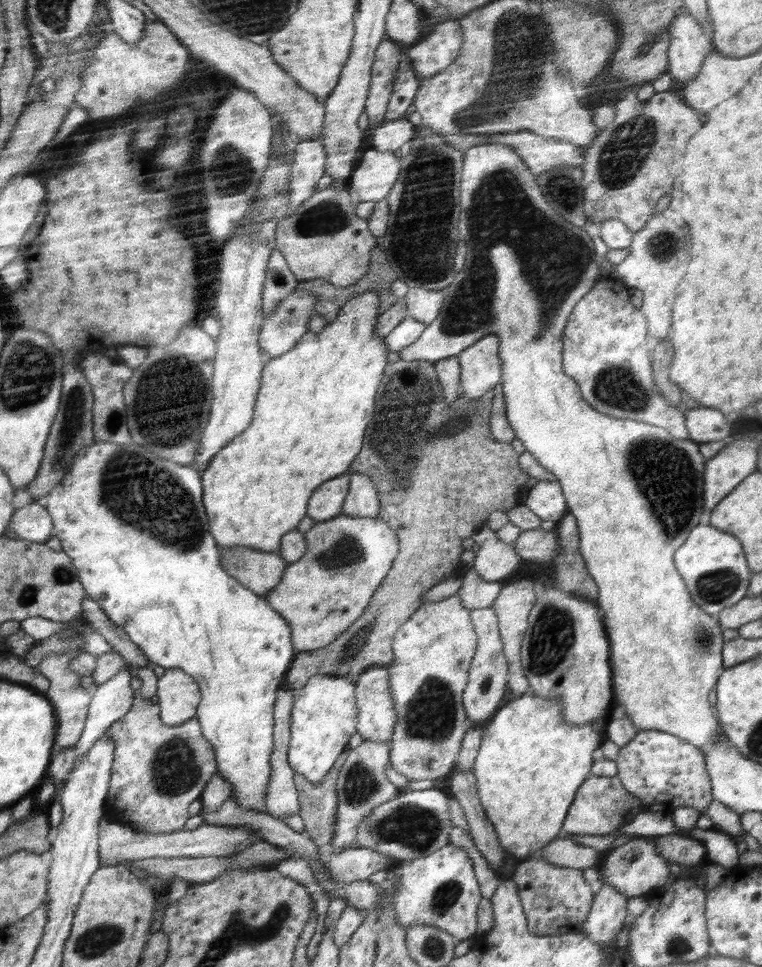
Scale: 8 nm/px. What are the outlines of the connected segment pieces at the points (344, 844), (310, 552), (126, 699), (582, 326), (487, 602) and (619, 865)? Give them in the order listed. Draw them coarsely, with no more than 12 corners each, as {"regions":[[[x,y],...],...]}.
{"regions":[[[360,742],[339,770],[334,853],[402,789],[387,778],[391,746]],[[378,516],[316,523],[265,594],[298,653],[363,614],[399,551]],[[125,666],[92,692],[86,728],[74,746],[83,758],[138,692]],[[597,281],[563,332],[564,374],[594,410],[689,439],[656,390],[647,318]],[[474,567],[461,575],[458,598],[469,611],[492,608],[503,587]],[[652,838],[612,849],[601,884],[650,895],[668,882],[669,860]]]}

